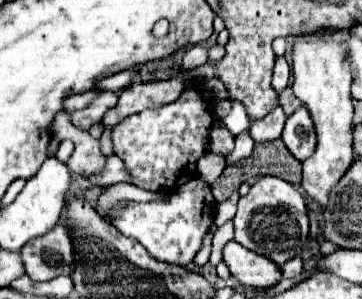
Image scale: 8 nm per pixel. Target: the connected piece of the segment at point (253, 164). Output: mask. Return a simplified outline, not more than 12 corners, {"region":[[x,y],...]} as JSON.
{"region":[[282,139],[256,143],[240,161],[244,181],[274,175],[298,185],[302,165]]}

